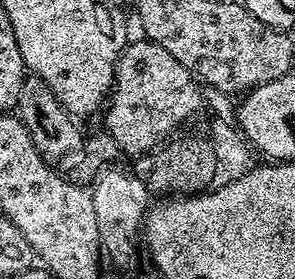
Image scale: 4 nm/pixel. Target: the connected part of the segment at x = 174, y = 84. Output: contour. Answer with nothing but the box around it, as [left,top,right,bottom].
[105,37,205,157]

